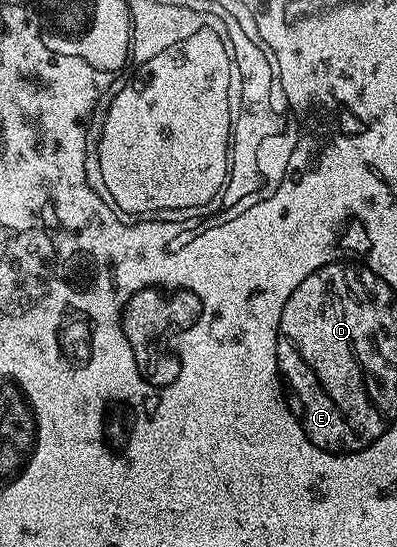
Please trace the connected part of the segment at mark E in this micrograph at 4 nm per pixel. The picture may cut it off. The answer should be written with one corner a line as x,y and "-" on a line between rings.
280,311
280,324
274,329
274,381
278,381
278,397
282,397
282,405
286,405
286,413
294,417
294,425
302,429
302,437
306,437
306,445
310,449
318,449
318,453
326,453
326,457
358,457
358,453
366,453
370,449
370,441
354,429
354,421
346,417
346,409
334,401
334,393
324,388
324,383
316,379
316,371
308,367
308,359
288,339
288,311

